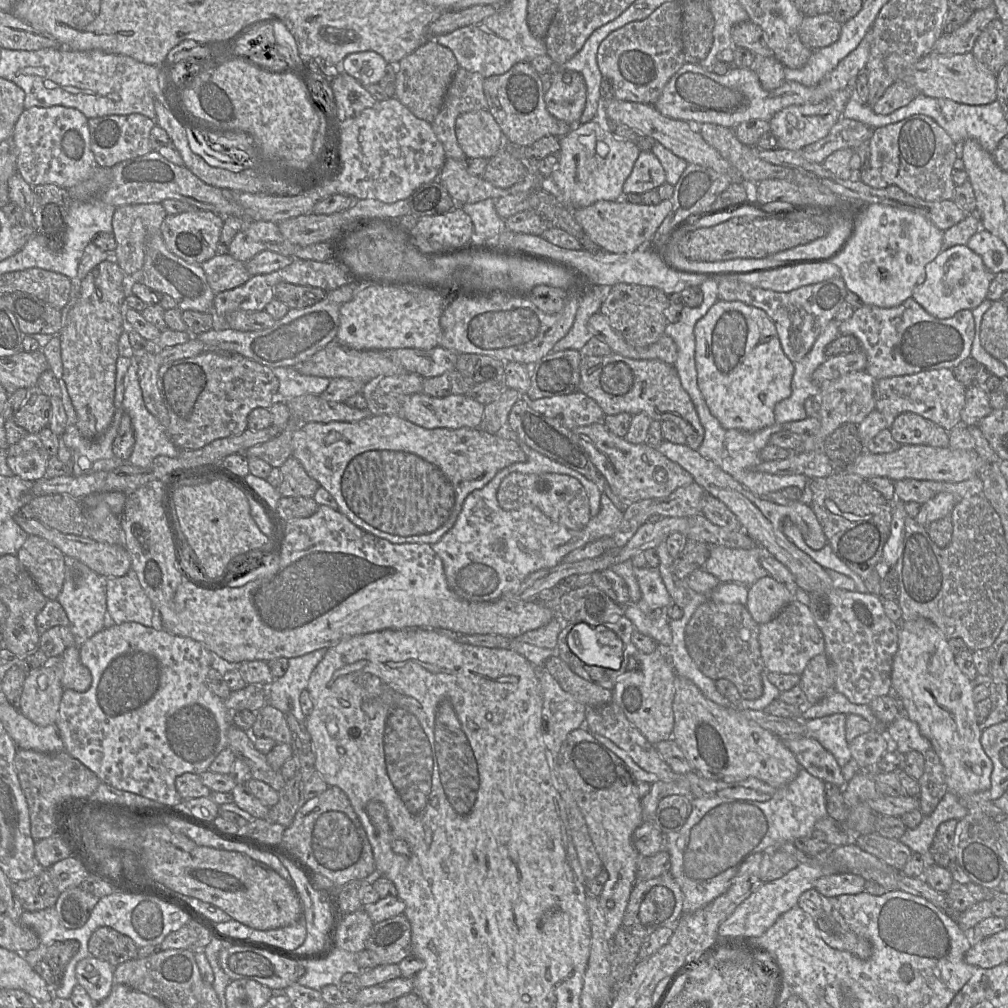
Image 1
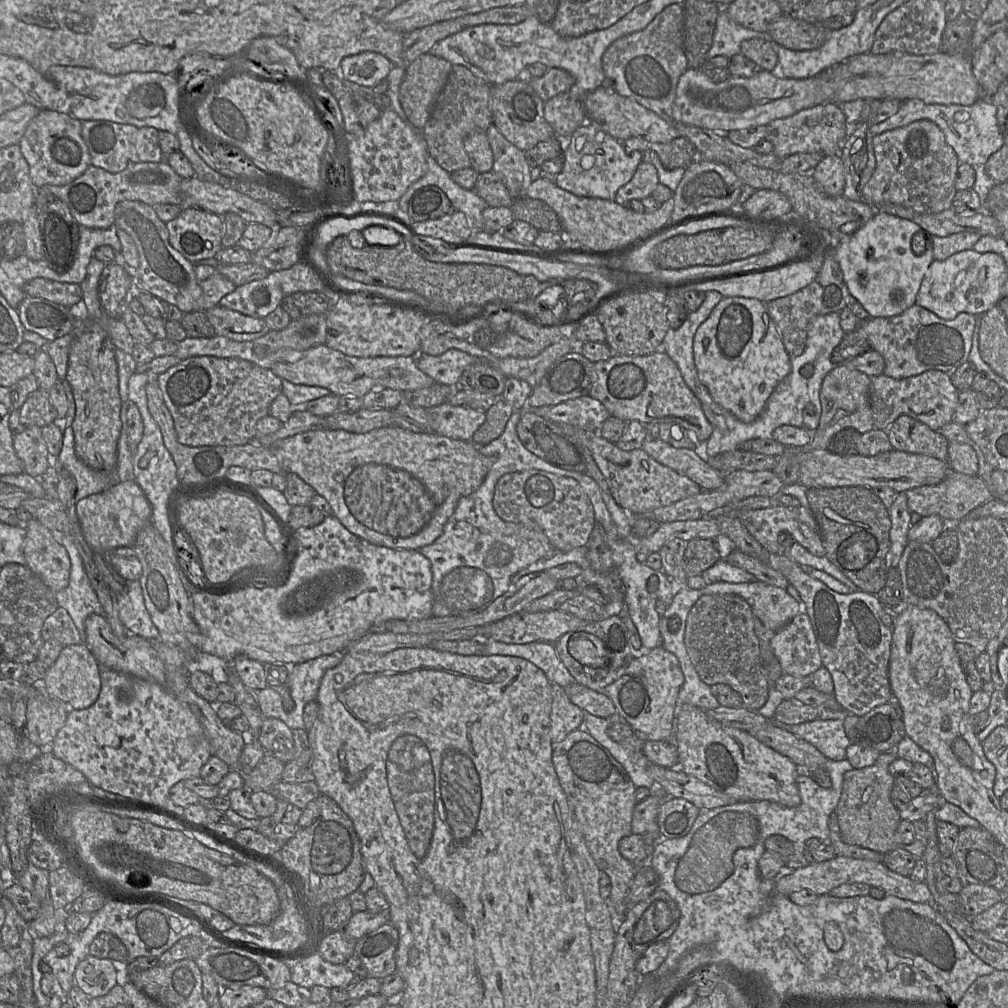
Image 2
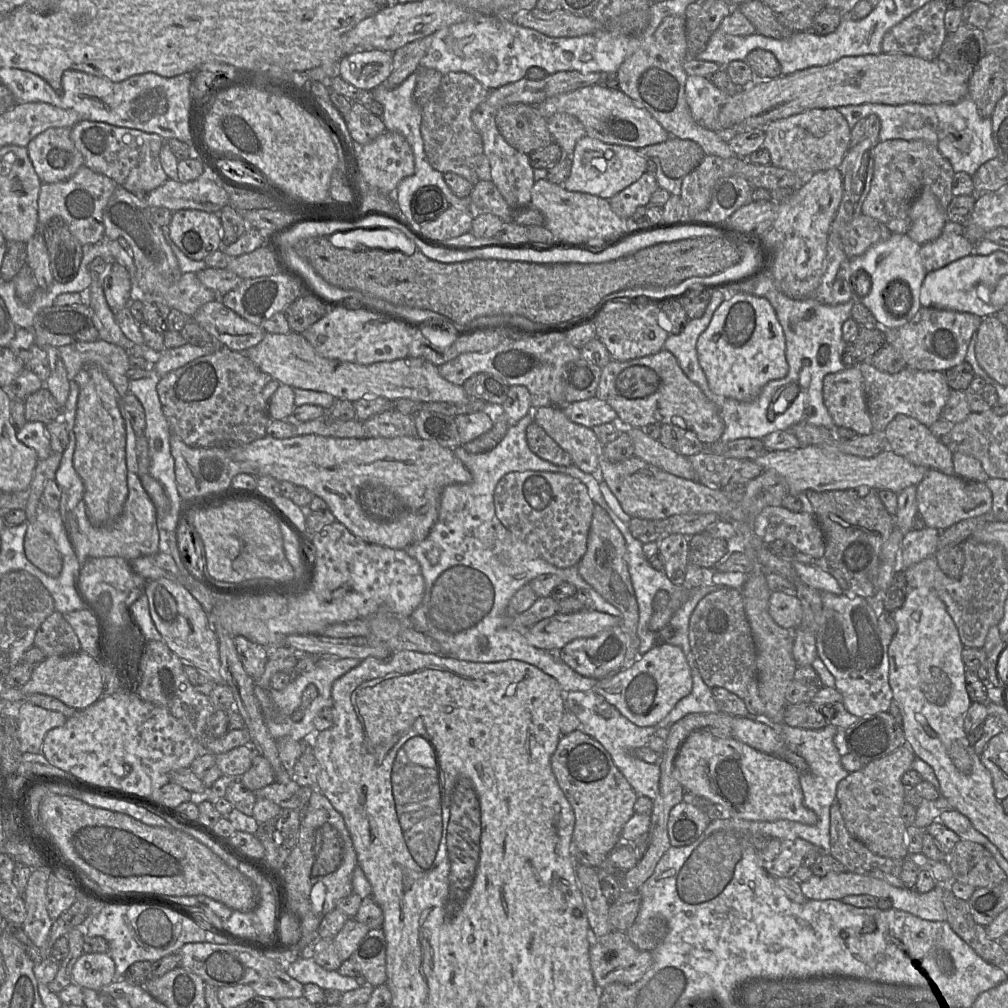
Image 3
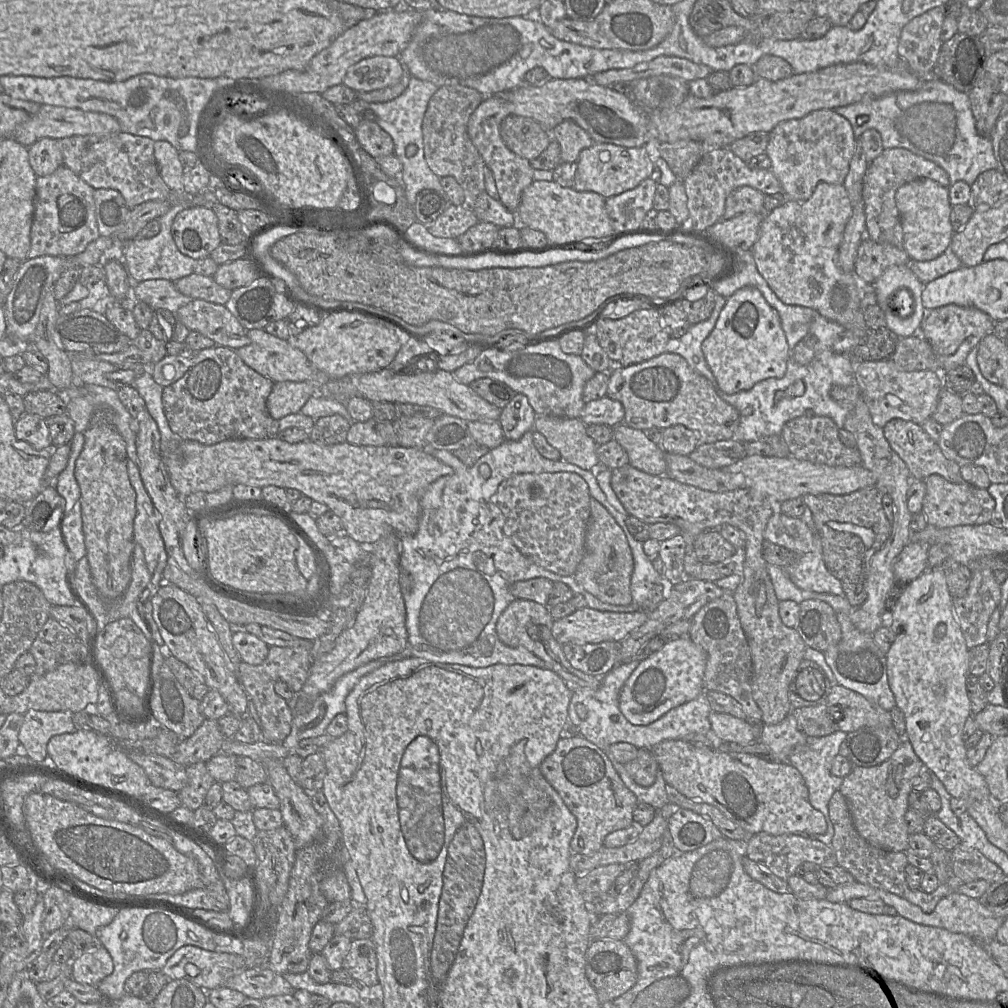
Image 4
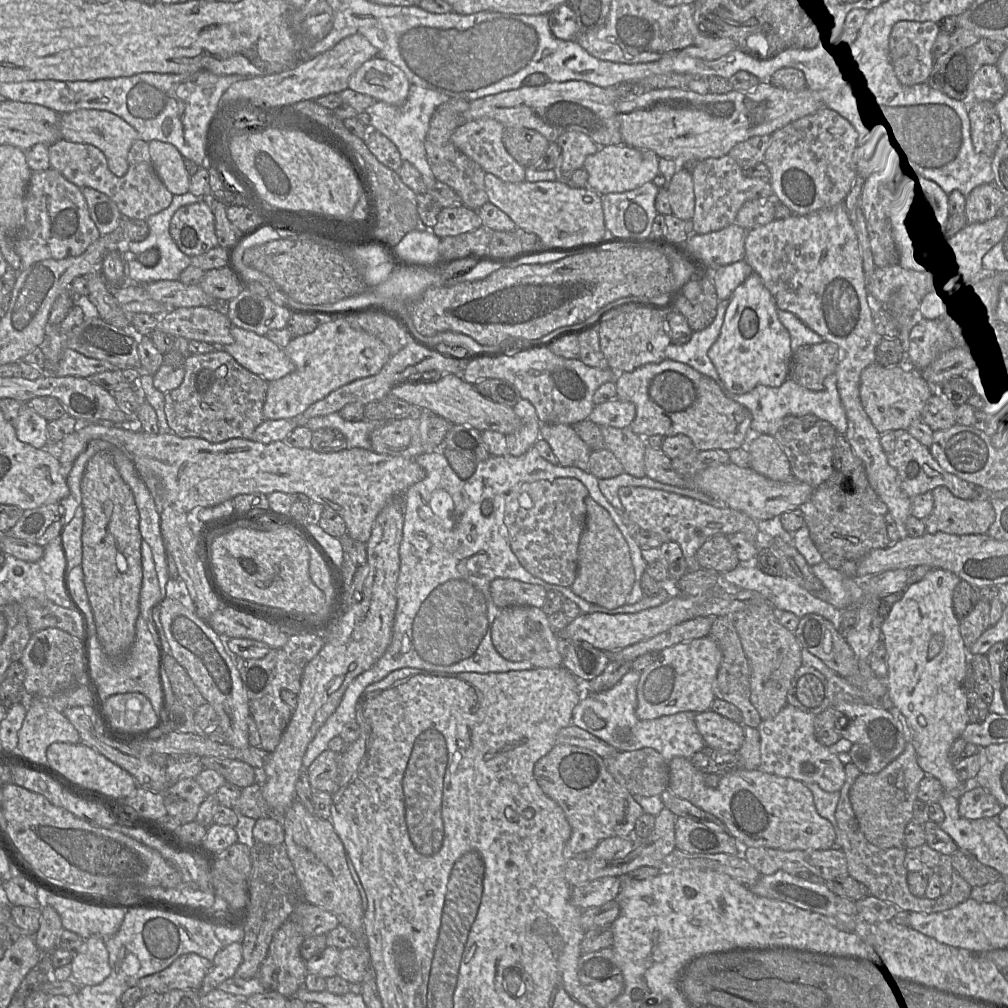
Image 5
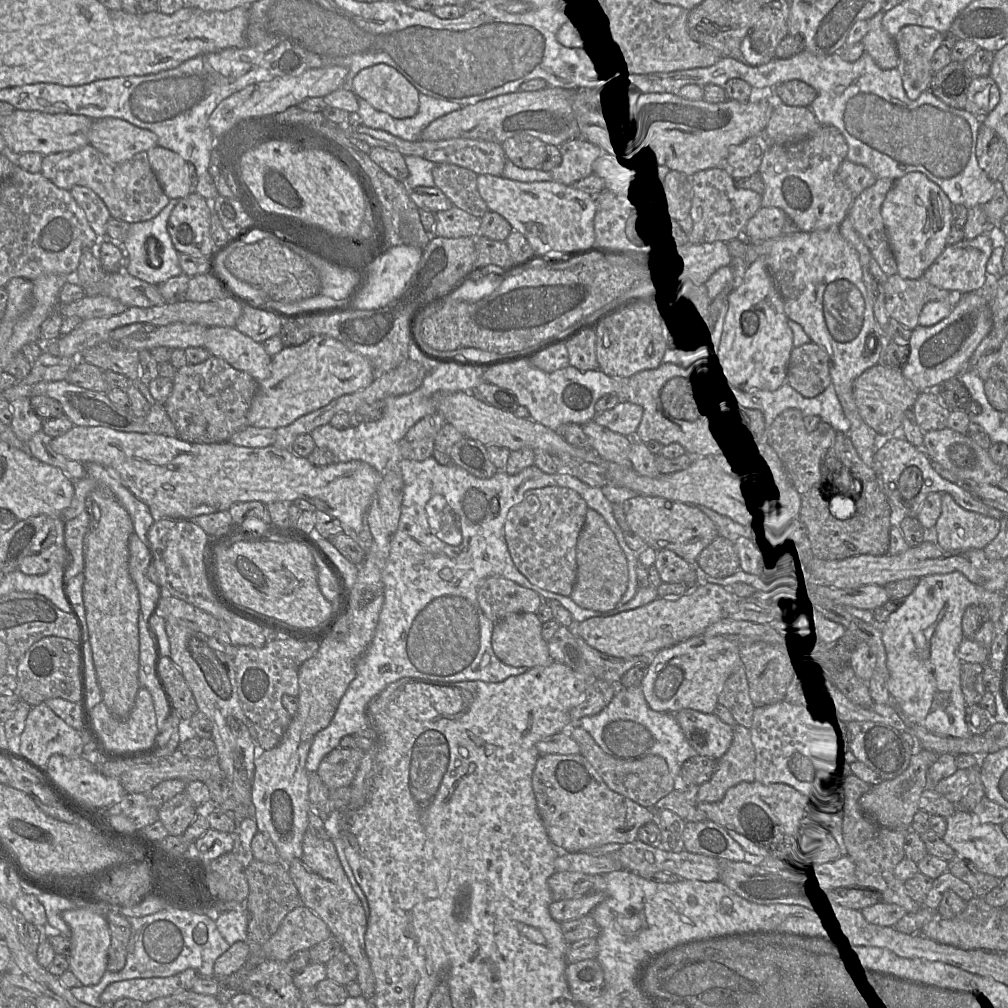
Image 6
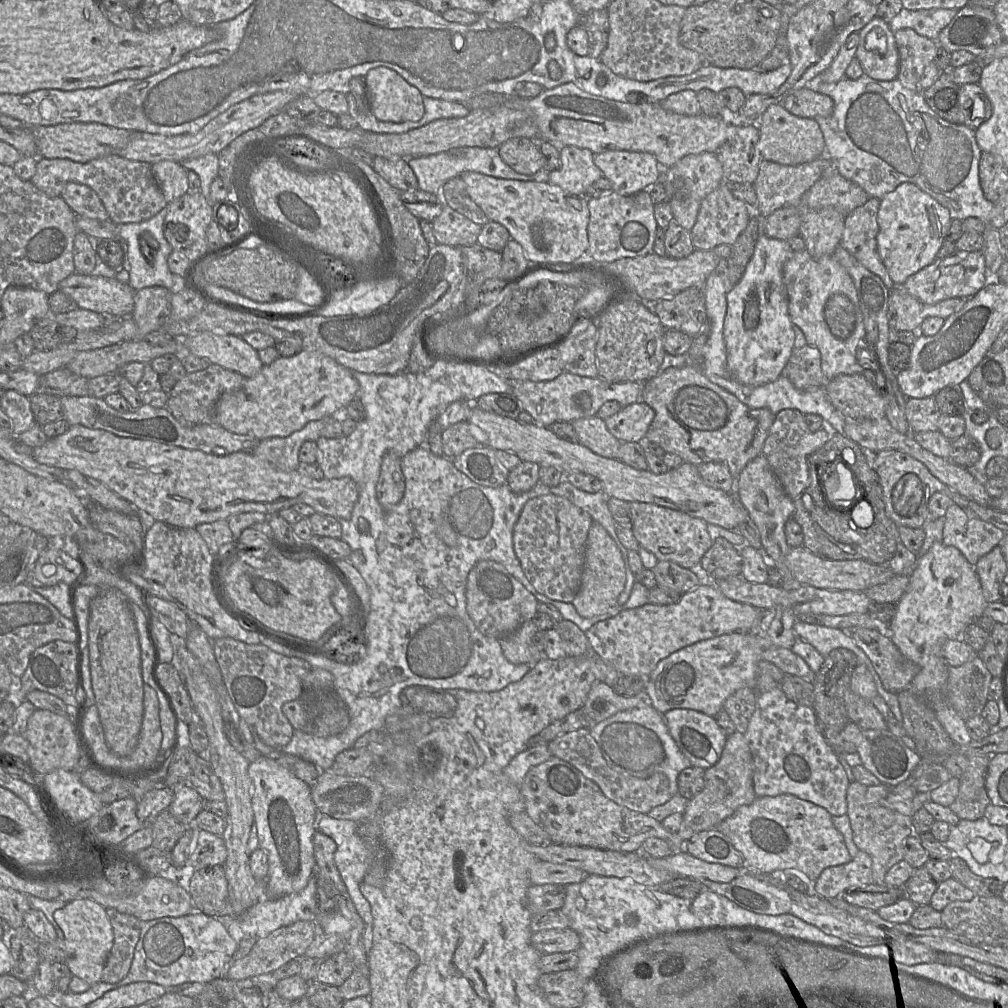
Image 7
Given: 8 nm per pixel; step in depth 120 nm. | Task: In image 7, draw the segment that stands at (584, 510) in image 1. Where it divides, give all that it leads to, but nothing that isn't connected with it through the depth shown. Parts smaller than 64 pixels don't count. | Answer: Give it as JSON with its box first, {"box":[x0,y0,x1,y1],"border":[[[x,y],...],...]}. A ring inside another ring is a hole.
{"box":[513,493,592,603],"border":[[[552,493],[525,503],[513,529],[513,548],[525,577],[537,592],[552,600],[572,603],[581,585],[587,535],[592,522],[587,512],[568,499]]]}

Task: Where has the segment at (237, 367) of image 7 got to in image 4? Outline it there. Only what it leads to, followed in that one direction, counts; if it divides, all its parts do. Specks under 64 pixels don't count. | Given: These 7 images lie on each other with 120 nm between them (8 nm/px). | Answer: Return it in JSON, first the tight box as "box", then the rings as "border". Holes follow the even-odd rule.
{"box":[235,329,318,383],"border":[[[265,329],[248,330],[247,336],[251,343],[235,351],[247,366],[262,376],[274,383],[284,381],[303,382],[317,378],[318,371],[316,368],[305,354],[293,345],[291,340],[282,340],[269,334]]]}

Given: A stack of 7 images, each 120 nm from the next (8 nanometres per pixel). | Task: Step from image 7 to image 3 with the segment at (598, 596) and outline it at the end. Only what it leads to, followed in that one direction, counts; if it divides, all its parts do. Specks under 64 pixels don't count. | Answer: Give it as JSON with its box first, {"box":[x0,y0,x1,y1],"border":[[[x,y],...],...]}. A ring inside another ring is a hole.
{"box":[577,504,640,650],"border":[[[594,504],[591,526],[587,538],[587,550],[577,564],[581,577],[606,601],[621,612],[621,627],[628,639],[638,650],[640,641],[637,635],[638,604],[632,586],[627,563],[626,542],[607,512]]]}

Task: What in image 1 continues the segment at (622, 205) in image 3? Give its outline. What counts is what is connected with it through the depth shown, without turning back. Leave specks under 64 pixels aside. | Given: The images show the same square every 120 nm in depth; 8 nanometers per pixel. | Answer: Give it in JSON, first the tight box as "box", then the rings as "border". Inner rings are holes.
{"box":[622,151,666,194],"border":[[[641,151],[634,163],[629,177],[626,179],[622,192],[642,194],[657,189],[666,182],[663,166],[652,151]]]}

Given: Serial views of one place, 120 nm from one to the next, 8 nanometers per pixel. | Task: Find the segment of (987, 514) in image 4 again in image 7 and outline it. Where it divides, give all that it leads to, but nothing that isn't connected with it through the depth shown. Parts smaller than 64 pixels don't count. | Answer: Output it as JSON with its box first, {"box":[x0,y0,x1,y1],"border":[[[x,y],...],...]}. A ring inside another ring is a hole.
{"box":[941,503,1004,567],"border":[[[953,503],[944,516],[941,543],[958,549],[968,563],[975,567],[982,556],[1000,544],[1004,535],[999,528]]]}

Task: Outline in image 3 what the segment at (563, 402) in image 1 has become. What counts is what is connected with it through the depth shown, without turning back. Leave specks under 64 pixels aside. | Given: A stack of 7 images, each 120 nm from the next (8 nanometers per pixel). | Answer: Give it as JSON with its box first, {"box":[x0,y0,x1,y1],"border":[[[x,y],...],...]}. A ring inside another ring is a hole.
{"box":[562,397,618,429],"border":[[[596,397],[568,403],[562,407],[562,411],[572,422],[591,429],[605,423],[618,423],[617,413]]]}

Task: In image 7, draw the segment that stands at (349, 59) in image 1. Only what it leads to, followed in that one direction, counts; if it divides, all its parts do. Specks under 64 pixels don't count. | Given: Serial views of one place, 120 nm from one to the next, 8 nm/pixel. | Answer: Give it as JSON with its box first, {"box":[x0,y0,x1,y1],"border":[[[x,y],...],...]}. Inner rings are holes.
{"box":[364,66,424,122],"border":[[[380,66],[364,77],[367,98],[374,116],[384,122],[419,121],[424,115],[421,92],[396,71]]]}

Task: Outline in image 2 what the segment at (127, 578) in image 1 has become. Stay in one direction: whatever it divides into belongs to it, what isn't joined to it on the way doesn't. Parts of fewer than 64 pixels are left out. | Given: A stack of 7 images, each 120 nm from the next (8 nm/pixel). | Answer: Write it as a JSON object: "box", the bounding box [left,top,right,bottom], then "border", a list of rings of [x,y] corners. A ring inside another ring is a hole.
{"box":[117,580,160,639],"border":[[[139,580],[125,581],[124,588],[117,593],[117,609],[119,618],[124,627],[132,634],[145,639],[160,639],[160,634],[153,623],[150,614],[145,606],[142,587]]]}

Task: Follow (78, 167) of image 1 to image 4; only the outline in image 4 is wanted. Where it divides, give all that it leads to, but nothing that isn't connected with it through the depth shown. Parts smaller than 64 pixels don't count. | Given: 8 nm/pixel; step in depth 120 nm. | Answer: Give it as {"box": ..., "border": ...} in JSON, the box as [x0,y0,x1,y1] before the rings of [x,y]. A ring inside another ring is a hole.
{"box":[28,137,63,177],"border":[[[44,137],[28,147],[28,159],[37,177],[47,176],[63,165],[58,139]]]}

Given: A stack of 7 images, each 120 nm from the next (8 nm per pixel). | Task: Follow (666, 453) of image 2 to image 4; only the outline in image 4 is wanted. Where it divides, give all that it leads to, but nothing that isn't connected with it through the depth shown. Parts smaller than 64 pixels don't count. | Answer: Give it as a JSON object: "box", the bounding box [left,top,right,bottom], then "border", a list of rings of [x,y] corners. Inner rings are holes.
{"box":[613,423,666,475],"border":[[[621,423],[613,428],[613,439],[626,451],[629,464],[651,475],[666,475],[665,451],[642,430]]]}

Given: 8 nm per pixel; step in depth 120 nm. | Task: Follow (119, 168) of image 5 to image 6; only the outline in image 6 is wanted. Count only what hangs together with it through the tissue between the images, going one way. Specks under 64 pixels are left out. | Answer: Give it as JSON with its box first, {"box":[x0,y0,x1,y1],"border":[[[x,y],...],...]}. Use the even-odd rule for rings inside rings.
{"box":[88,117,158,164],"border":[[[113,117],[94,120],[88,132],[88,139],[89,145],[115,164],[158,146],[158,137],[152,131]]]}

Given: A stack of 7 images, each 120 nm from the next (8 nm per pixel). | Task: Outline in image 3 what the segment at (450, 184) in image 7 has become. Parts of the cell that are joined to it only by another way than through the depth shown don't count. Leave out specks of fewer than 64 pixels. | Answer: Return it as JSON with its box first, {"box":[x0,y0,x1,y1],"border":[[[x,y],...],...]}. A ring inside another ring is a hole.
{"box":[421,72,489,185],"border":[[[449,72],[422,108],[421,134],[431,166],[442,172],[454,172],[475,185],[480,179],[477,168],[483,153],[482,137],[475,128],[472,112],[487,98],[489,90],[466,72]]]}

